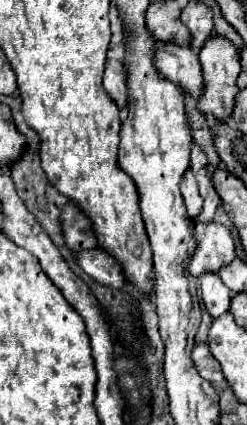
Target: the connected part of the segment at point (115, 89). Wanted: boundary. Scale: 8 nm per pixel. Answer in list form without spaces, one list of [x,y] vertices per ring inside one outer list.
[[[108,58],[104,70],[104,90],[106,94],[124,108],[128,104],[128,88],[126,88],[126,70],[122,58]]]

